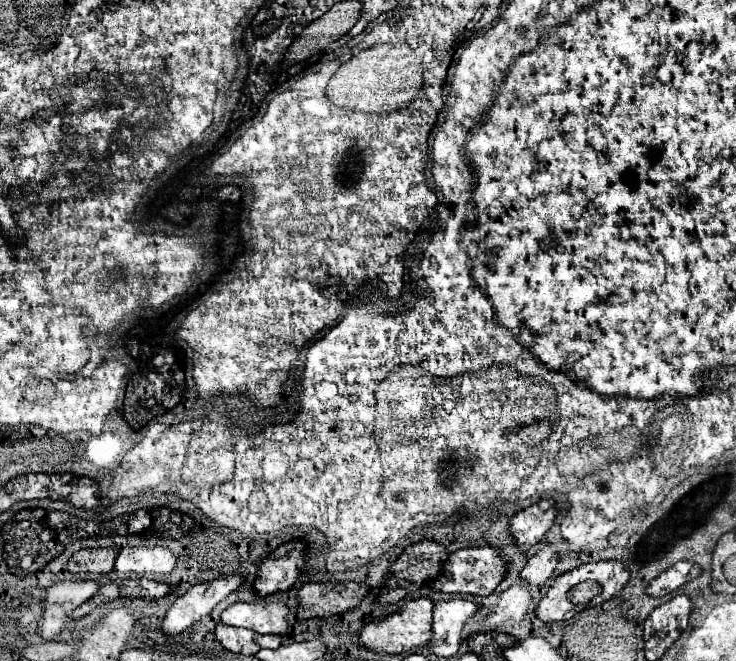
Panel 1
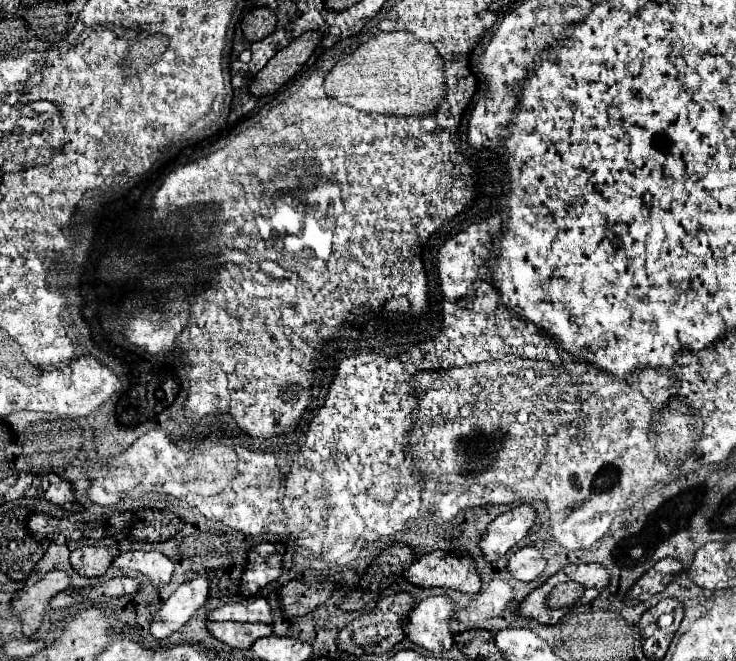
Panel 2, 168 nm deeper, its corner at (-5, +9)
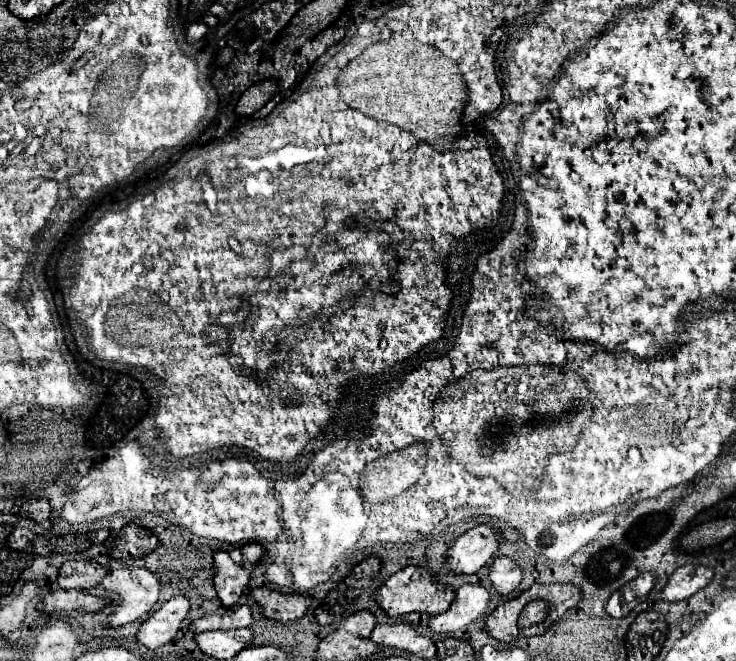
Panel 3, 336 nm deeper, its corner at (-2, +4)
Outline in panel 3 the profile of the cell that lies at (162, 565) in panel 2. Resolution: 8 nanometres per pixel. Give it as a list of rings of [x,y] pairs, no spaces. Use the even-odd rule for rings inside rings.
[[[144,566],[118,568],[104,576],[104,588],[116,592],[118,608],[110,616],[110,626],[120,626],[146,616],[158,602],[160,580]]]

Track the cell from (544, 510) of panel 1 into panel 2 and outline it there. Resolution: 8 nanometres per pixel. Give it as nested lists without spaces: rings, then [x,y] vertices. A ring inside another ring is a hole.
[[[529,505],[515,507],[507,513],[501,513],[479,539],[479,549],[487,557],[487,561],[501,559],[523,535],[527,535],[529,527],[535,521],[535,511]]]

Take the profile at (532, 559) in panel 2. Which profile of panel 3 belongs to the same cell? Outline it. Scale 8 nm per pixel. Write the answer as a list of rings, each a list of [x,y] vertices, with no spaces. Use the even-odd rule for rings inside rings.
[[[498,556],[492,566],[490,566],[490,580],[492,580],[492,586],[502,594],[510,594],[512,590],[516,590],[522,582],[522,568],[508,556]]]

